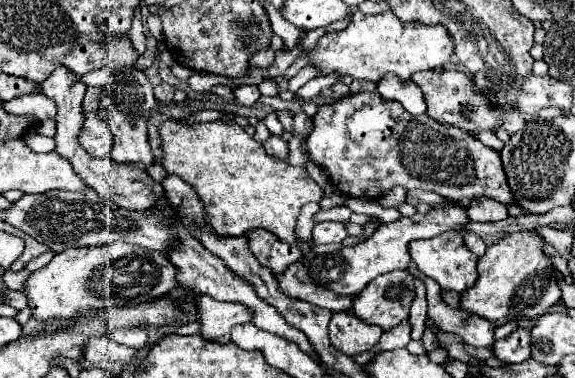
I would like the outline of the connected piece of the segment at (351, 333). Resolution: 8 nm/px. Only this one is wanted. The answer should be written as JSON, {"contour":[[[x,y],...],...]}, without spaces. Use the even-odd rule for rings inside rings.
{"contour":[[[336,312],[330,320],[330,342],[346,356],[356,356],[372,350],[380,336],[380,326],[364,324],[352,312]]]}

